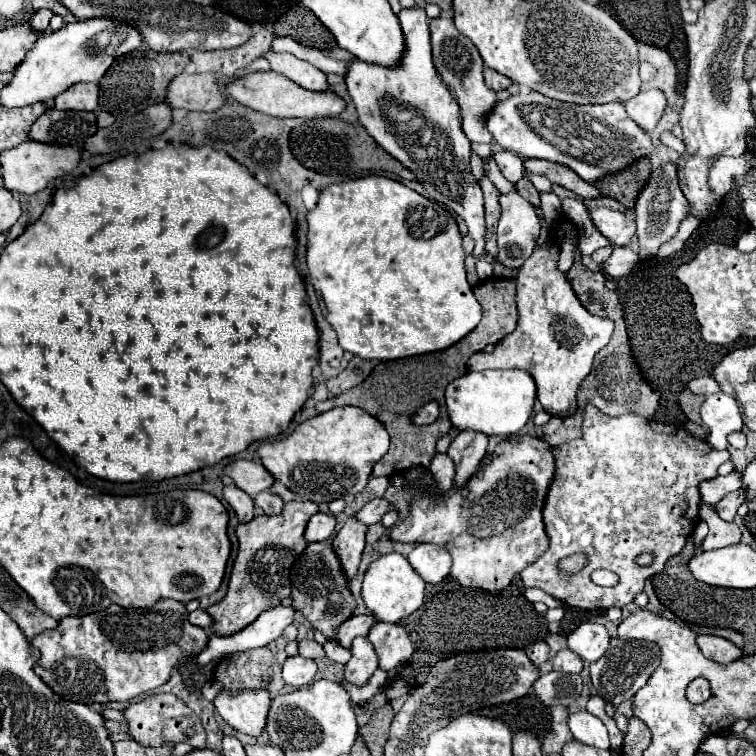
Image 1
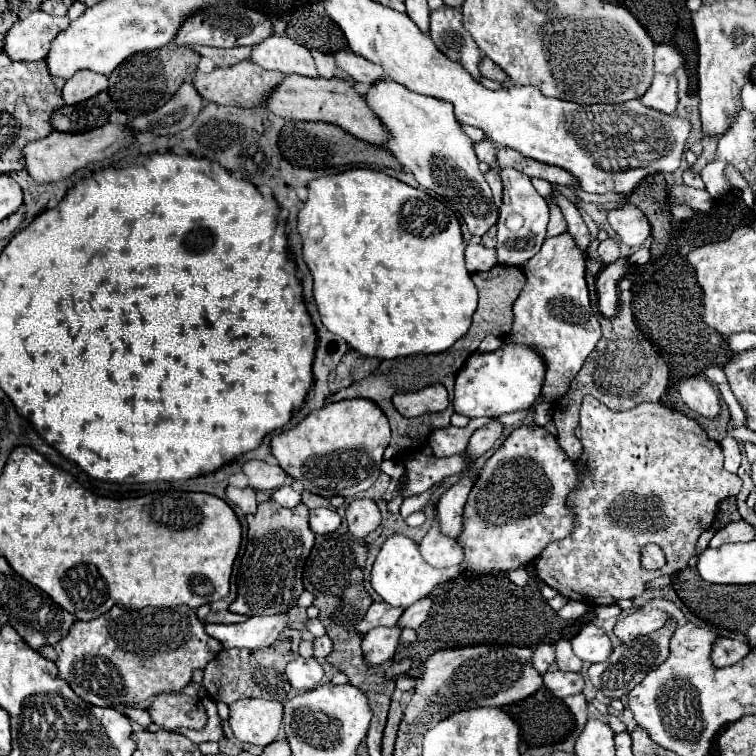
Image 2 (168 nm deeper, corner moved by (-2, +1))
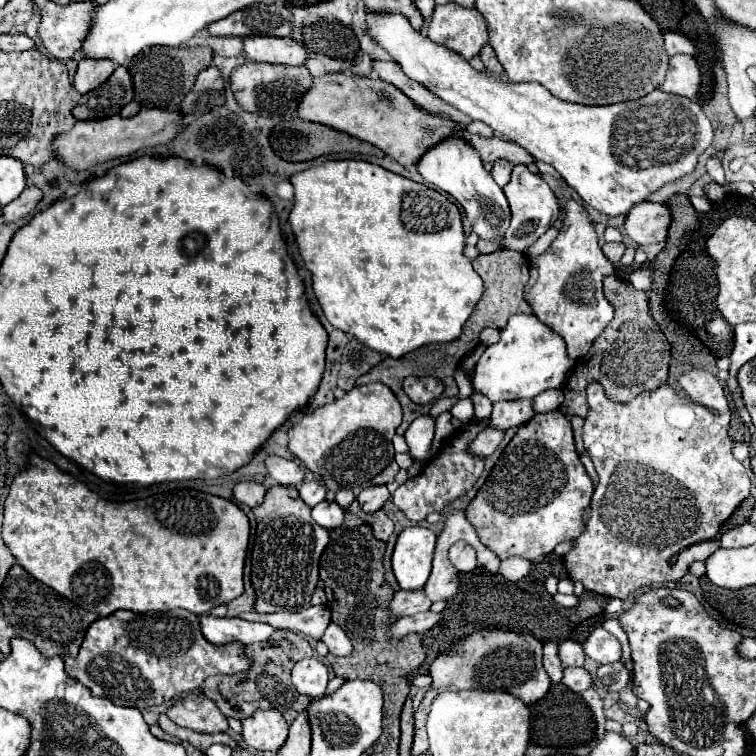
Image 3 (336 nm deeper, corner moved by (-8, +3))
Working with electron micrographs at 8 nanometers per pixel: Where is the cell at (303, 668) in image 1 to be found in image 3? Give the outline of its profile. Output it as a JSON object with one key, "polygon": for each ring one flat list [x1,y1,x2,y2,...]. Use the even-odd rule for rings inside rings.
{"polygon":[[304,658,292,668,292,684,300,694,320,698,326,694,328,668,318,658]]}

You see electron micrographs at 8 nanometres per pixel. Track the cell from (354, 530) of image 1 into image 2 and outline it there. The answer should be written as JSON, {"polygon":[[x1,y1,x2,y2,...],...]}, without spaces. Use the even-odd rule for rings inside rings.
{"polygon":[[358,498,352,500,346,508,346,522,350,532,362,540,364,536,368,536,372,530,376,530,380,526,380,510,376,506,374,500,368,498]]}

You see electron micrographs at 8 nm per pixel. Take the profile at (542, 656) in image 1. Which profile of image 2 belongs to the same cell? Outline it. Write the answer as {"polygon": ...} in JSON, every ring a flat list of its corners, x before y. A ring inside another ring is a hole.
{"polygon":[[542,644,534,650,534,658,532,664,540,674,546,674,546,670,550,668,550,664,554,662,554,646,552,644]]}

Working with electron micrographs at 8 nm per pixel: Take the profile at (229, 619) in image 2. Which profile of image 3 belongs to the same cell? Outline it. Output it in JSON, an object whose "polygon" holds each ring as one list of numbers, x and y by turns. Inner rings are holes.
{"polygon":[[312,606,302,612,276,612,276,614,258,614,258,612,242,612,238,618,248,622,268,622,278,630,294,630,314,640,320,640,326,626,330,624,330,608,328,606]]}

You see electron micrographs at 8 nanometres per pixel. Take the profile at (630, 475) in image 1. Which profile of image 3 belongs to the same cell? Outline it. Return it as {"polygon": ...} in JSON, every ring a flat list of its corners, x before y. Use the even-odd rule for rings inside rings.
{"polygon":[[590,384,586,388,586,394,588,394,588,408,590,410,588,410,588,416,584,422,584,448,588,448,590,458,594,462,594,468,598,474,598,486,596,486,594,496,592,496,592,512,590,512,590,518,586,522,586,530,572,542,570,552,566,552,566,556,564,556,564,566,566,566,568,578,574,582,582,582,586,590,596,592,600,596,624,600,638,588,644,588,650,584,678,582,686,574,686,564,684,564,684,560,678,560,678,552,682,552,684,548,692,546,692,544,714,540,714,536,718,534,718,530,726,522,726,518,750,494,750,478,746,474,746,468,738,460,734,460,734,456,730,452,732,440,728,438,728,420,722,418,720,414,712,414,708,408,704,408,700,404,694,404,690,400,676,396,670,386,662,386,662,388,656,388,652,392,642,392,638,398,634,398,628,404,608,400,606,394,602,392,600,384]]}

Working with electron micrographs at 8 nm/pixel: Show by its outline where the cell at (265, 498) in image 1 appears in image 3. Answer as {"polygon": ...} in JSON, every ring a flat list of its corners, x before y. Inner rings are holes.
{"polygon":[[302,482,296,490,298,490,302,502,308,504,310,508,316,506,318,502,322,502,322,500,326,498,326,490,324,490,324,486,320,486,318,482]]}

